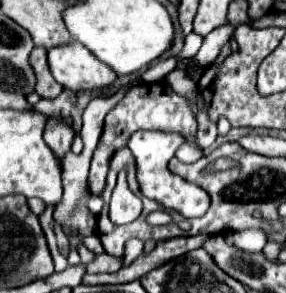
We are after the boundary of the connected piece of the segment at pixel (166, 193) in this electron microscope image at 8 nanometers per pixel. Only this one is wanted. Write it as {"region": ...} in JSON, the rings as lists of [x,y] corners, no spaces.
{"region":[[[140,130],[140,132],[132,134],[132,138],[128,140],[128,148],[132,150],[132,154],[136,158],[136,180],[138,180],[142,194],[146,194],[146,198],[150,198],[150,200],[160,202],[166,210],[180,212],[184,218],[198,218],[198,216],[204,216],[206,210],[210,208],[208,192],[204,192],[196,184],[182,180],[180,176],[172,176],[172,172],[168,170],[168,162],[174,158],[174,154],[182,142],[184,142],[184,138],[174,132],[166,134],[166,132]]]}

